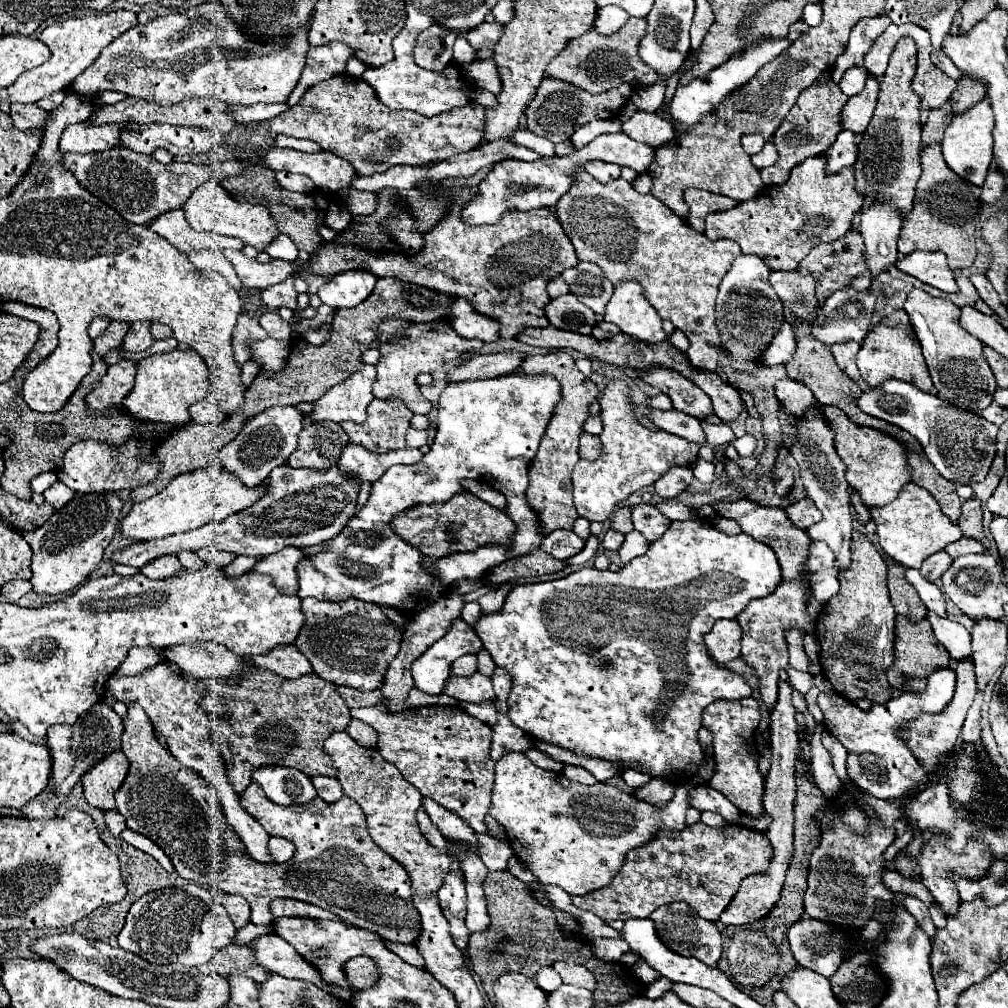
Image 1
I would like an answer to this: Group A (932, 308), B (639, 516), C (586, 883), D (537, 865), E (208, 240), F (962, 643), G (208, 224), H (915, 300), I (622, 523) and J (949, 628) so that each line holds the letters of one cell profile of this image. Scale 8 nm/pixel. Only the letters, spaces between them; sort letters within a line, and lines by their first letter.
A H
B
C D
E
F J
G
I

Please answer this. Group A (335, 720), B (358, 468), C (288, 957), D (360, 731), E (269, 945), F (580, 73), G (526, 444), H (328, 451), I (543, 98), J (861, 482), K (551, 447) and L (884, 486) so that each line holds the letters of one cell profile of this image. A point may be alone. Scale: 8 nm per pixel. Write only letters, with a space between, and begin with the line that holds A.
A
B
C E
D
F
G
H
I
J L
K

